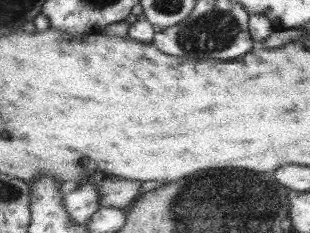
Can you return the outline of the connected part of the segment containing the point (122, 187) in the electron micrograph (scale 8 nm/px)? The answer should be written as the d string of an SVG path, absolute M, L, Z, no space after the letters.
M104 179L96 184L95 189L99 195L99 206L108 208L127 209L131 202L141 194L138 181L125 179Z

